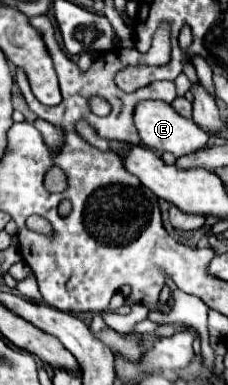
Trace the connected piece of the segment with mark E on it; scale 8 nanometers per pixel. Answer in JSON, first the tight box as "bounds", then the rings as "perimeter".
{"bounds":[134,100,208,158],"perimeter":[[[140,100],[134,108],[134,126],[144,146],[158,152],[172,152],[178,158],[206,146],[208,142],[208,134],[196,126],[194,120],[180,116],[168,102],[162,100]]]}

